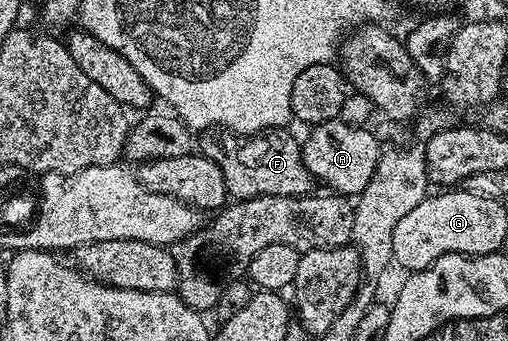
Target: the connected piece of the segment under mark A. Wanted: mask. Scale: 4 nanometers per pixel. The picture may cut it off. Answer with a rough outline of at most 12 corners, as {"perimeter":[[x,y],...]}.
{"perimeter":[[326,120],[303,161],[330,191],[365,190],[381,147],[371,128]]}

